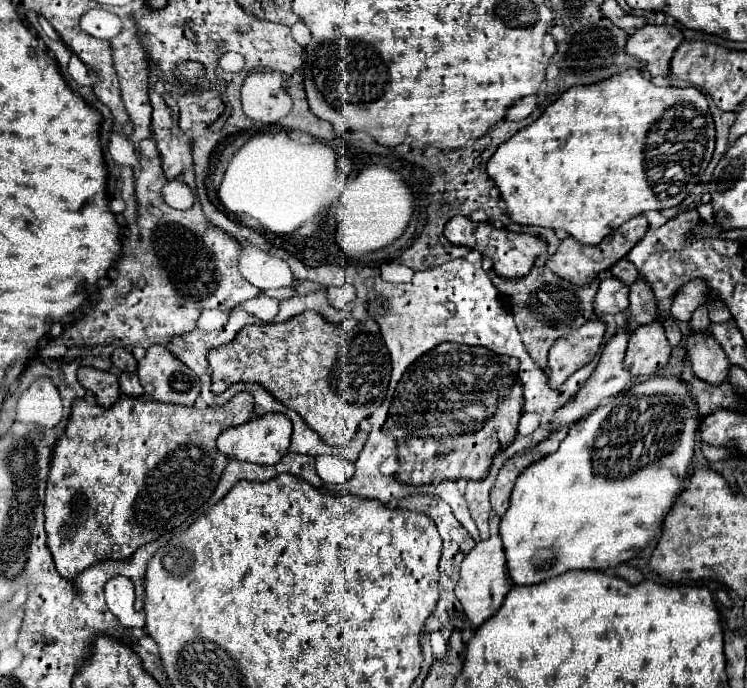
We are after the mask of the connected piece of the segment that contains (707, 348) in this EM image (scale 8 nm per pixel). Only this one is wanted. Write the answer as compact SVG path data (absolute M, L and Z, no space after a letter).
M705 304L699 306L689 320L689 334L685 338L687 360L697 378L711 384L721 384L727 378L729 360L723 348L717 344L715 336L709 332L711 320Z

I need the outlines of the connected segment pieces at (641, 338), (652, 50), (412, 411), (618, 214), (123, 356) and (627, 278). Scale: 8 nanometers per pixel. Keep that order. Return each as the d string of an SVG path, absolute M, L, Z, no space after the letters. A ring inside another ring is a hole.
M651 322L639 326L631 334L623 366L631 372L631 376L651 376L667 364L669 354L671 344L667 342L661 322Z
M647 24L629 36L627 54L645 60L651 78L665 78L671 74L669 64L679 42L683 42L683 34L675 26Z
M447 342L419 356L401 376L385 422L387 432L397 440L397 480L413 486L431 484L435 480L483 480L493 456L503 452L517 434L523 404L523 390L517 370L517 358L501 356L481 346L461 346Z
M629 68L595 84L571 86L553 104L549 104L531 126L519 130L497 148L487 162L487 174L499 188L501 198L507 202L507 212L513 222L553 230L563 228L579 242L599 244L611 230L627 222L633 214L671 208L665 198L679 198L679 202L685 200L691 194L691 188L701 182L711 160L715 148L713 132L703 92L696 88L659 88L647 80L643 70ZM675 102L687 102L687 106L683 104L667 110L667 106L675 106Z
M115 348L111 360L113 360L113 366L117 366L119 370L135 372L135 368L137 368L137 360L135 360L133 352L129 352L127 348Z
M621 258L619 262L615 262L615 266L611 266L611 274L629 286L639 272L635 270L635 264L631 264L627 258Z

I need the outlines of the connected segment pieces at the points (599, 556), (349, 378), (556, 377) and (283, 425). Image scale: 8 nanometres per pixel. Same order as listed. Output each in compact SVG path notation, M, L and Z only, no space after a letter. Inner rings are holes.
M651 376L649 380L645 380L643 388L631 388L629 394L627 390L623 394L617 394L613 398L609 398L607 404L591 410L585 418L577 420L565 440L559 444L557 452L547 454L545 458L541 458L539 462L533 462L515 482L515 488L511 492L511 504L509 510L505 512L501 524L499 524L499 534L503 538L503 546L505 546L505 554L507 554L507 568L509 568L509 576L513 580L513 584L519 586L529 586L529 584L537 584L543 582L547 578L553 578L557 574L563 574L567 570L607 570L607 568L615 568L623 562L627 562L629 558L637 556L643 548L647 548L651 544L651 540L659 534L659 526L663 522L663 518L669 514L669 510L673 508L673 502L679 500L687 478L691 476L691 468L693 468L693 454L695 454L695 438L697 438L697 428L701 422L701 414L697 410L697 400L691 396L689 384L685 380L681 380L679 376ZM637 396L657 396L659 400L653 402L649 406L649 410L645 414L637 412L637 406L633 406Z
M307 310L307 312L303 312L303 314L297 314L295 318L289 318L287 322L281 322L281 324L259 324L259 326L253 324L253 326L245 326L243 330L239 330L239 334L237 334L237 338L235 338L233 342L229 342L227 346L219 346L219 348L209 350L207 360L209 360L209 366L213 368L213 374L211 374L211 390L213 390L215 394L227 390L231 384L235 384L235 382L239 382L239 380L241 380L241 382L257 382L257 384L265 386L271 394L275 394L275 398L279 398L283 404L287 404L287 408L299 412L299 416L301 416L327 444L333 444L333 446L335 446L335 444L347 444L347 442L355 436L359 422L361 422L363 418L369 418L369 416L379 408L379 404L381 404L383 398L385 398L387 384L389 384L389 376L391 376L389 352L387 352L387 346L385 346L385 342L383 342L383 338L381 338L379 324L377 324L375 320L371 320L371 326L359 324L359 334L349 334L349 332L343 330L341 326L327 322L327 320L325 320L319 312L315 312L315 310Z
M589 320L569 338L559 338L549 350L549 386L561 386L575 370L591 362L603 342L605 322Z
M267 412L263 416L251 418L249 422L241 424L241 426L231 426L231 428L223 430L217 438L217 448L229 458L273 466L289 450L289 442L291 442L291 420L285 414Z

